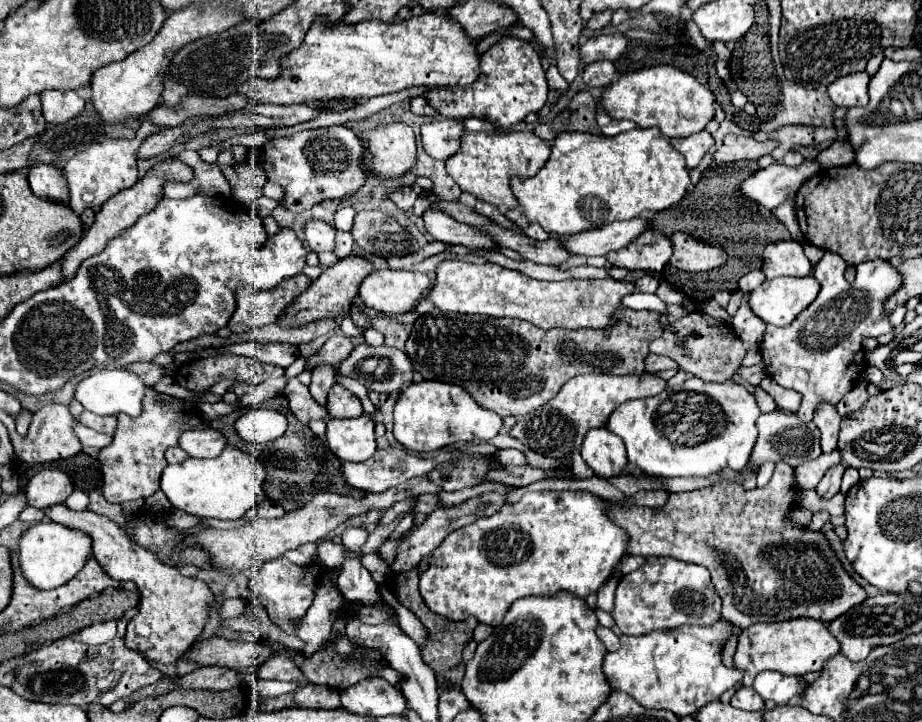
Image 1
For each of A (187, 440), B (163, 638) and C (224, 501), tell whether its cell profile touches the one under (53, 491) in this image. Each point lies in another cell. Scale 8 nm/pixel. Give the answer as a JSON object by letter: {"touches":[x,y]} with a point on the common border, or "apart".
{"A":"apart","B":{"touches":[54,504]},"C":"apart"}

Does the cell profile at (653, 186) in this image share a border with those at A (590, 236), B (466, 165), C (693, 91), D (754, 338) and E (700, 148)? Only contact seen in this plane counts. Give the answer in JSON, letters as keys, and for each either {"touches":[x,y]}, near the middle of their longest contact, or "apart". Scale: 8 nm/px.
{"A":{"touches":[602,227]},"B":{"touches":[525,178]},"C":{"touches":[654,126]},"D":"apart","E":{"touches":[679,154]}}

